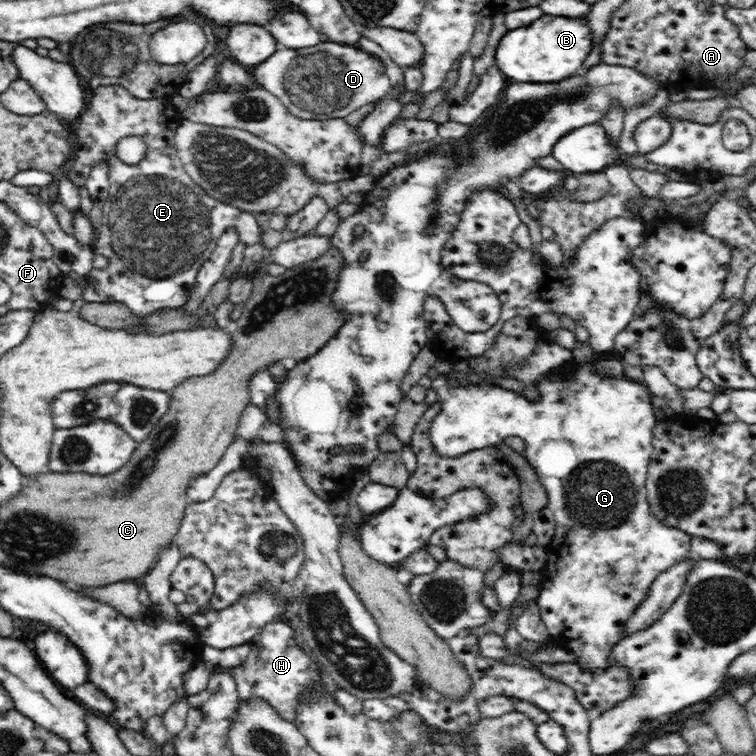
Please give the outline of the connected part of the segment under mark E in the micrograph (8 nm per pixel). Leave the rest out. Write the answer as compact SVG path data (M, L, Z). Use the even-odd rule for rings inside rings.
M122 85L100 86L93 89L88 108L81 114L76 124L76 154L70 166L67 178L79 187L80 210L86 215L91 214L92 199L87 193L86 182L91 168L99 158L107 158L110 164L110 188L101 211L101 227L99 238L92 242L94 252L110 259L108 268L94 268L88 286L84 288L85 302L120 302L137 317L147 317L159 309L184 307L192 298L196 276L201 264L212 254L212 249L220 240L220 234L230 226L239 232L239 241L252 245L260 241L262 230L256 219L240 208L226 206L224 203L209 196L186 172L178 158L175 147L176 128L184 117L181 110L174 107L170 98L160 97L152 100L140 100L128 92ZM124 138L142 140L145 144L144 156L138 164L126 164L118 157L116 148Z

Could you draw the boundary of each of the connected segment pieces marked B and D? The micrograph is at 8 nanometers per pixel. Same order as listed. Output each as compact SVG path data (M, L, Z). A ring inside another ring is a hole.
M544 14L530 28L516 28L507 32L497 42L495 50L497 67L516 82L562 82L564 78L578 74L578 70L584 66L586 54L592 50L592 29L588 26L588 16L564 18Z
M322 39L316 46L298 50L278 50L254 72L256 86L277 96L287 111L306 120L339 118L368 102L382 99L391 90L384 62L355 46Z

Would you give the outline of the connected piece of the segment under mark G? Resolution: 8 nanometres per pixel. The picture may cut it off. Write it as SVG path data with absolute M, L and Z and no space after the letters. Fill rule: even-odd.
M572 357L564 364L551 368L543 374L538 382L540 389L540 400L538 401L530 401L525 396L500 385L450 385L446 376L438 375L432 380L431 388L438 395L437 402L439 403L440 412L433 418L428 432L434 450L437 450L437 453L445 457L457 457L468 453L470 450L495 446L506 436L520 436L526 443L524 454L548 493L547 507L552 511L555 518L555 533L546 546L548 553L543 569L544 580L540 586L536 602L540 607L542 622L548 629L553 644L565 647L566 652L573 651L579 657L579 662L581 662L578 666L581 666L588 673L606 670L612 666L612 647L616 646L620 641L627 618L631 616L634 609L638 608L640 601L647 596L651 582L671 566L692 556L689 547L692 536L658 520L656 515L652 513L648 502L648 491L645 484L648 478L649 462L653 453L653 428L660 421L655 412L658 403L644 381L633 380L626 375L612 376L608 375L608 373L602 373L602 371L598 371L598 361L599 357L591 361L575 362Z

